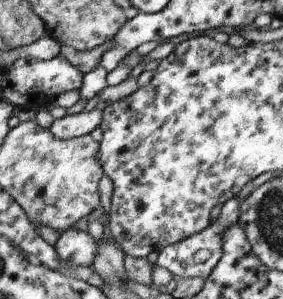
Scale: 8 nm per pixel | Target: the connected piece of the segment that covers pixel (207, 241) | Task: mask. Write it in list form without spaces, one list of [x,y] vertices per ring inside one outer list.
[[[234,197],[224,202],[219,217],[211,221],[202,231],[192,234],[178,243],[167,245],[162,251],[153,255],[155,265],[165,267],[175,278],[193,278],[198,276],[206,279],[222,257],[223,235],[227,229],[237,224],[239,205],[243,201],[238,201],[236,198]]]

